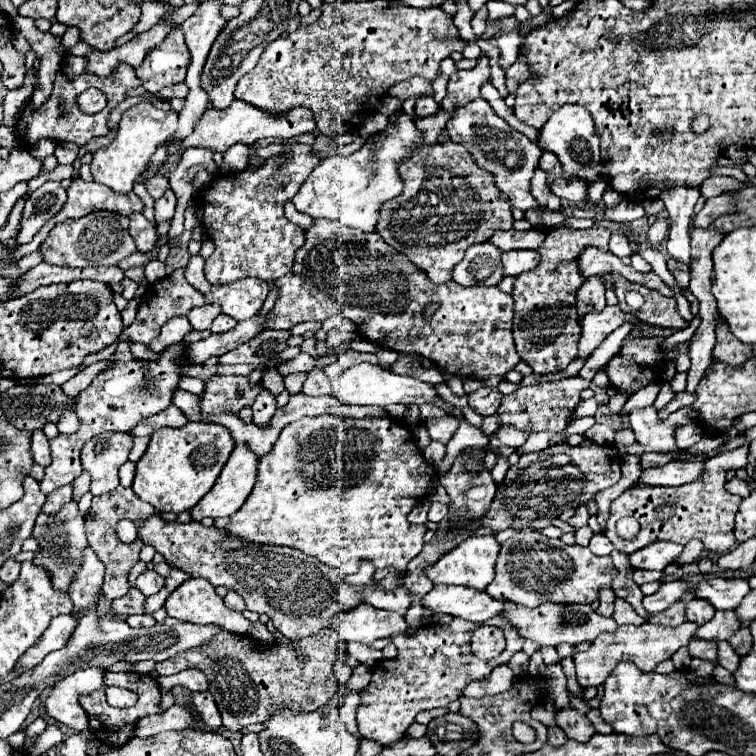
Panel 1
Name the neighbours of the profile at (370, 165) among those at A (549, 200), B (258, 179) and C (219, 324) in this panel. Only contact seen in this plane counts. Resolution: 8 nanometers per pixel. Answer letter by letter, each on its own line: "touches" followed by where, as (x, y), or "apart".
A: apart
B: touches (305, 179)
C: apart

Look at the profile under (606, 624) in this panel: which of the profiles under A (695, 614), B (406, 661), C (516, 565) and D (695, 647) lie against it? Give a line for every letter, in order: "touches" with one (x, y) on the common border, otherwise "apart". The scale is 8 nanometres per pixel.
A: apart
B: touches (512, 627)
C: touches (546, 601)
D: apart

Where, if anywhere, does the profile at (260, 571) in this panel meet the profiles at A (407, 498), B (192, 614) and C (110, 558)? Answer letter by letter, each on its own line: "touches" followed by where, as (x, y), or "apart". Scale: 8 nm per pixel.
A: touches (284, 546)
B: touches (205, 579)
C: touches (145, 517)

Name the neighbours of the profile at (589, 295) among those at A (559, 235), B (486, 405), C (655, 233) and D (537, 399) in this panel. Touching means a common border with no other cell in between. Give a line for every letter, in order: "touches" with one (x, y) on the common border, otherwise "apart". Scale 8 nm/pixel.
A: touches (575, 300)
B: apart
C: apart
D: apart

